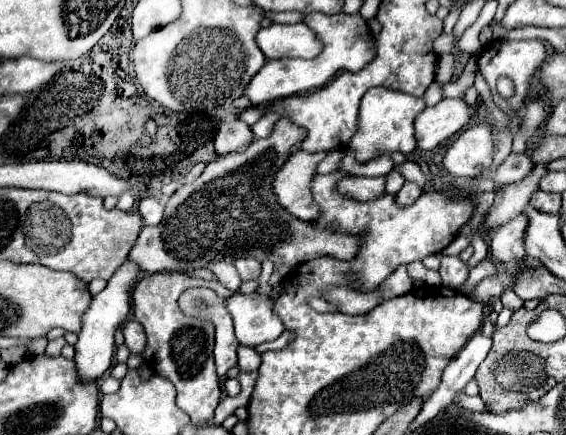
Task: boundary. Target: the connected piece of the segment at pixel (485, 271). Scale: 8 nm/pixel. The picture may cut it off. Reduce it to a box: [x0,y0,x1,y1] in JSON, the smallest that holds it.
[459,259,497,295]

